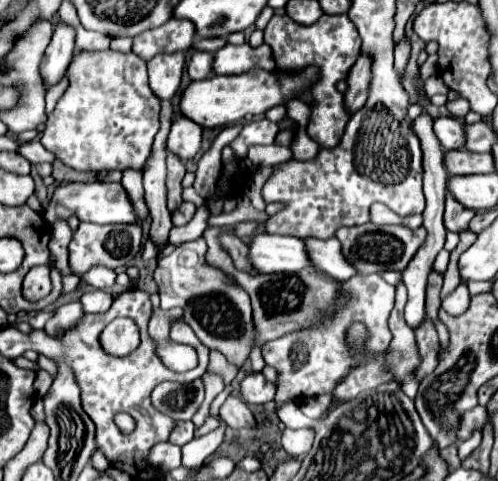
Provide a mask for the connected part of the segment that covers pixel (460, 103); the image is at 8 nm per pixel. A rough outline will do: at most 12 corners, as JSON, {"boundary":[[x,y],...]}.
{"boundary":[[463,98],[445,104],[449,114],[465,118],[469,104]]}

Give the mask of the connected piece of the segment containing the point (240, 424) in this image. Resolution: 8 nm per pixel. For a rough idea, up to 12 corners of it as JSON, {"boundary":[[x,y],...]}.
{"boundary":[[239,396],[221,406],[221,420],[233,428],[255,424],[253,412]]}

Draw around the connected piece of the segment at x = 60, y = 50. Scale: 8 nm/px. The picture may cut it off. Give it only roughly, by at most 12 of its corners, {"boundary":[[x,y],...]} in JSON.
{"boundary":[[65,22],[53,38],[41,62],[41,80],[49,90],[69,70],[75,32]]}

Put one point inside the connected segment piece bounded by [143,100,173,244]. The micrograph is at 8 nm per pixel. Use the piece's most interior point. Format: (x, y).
(155, 170)

